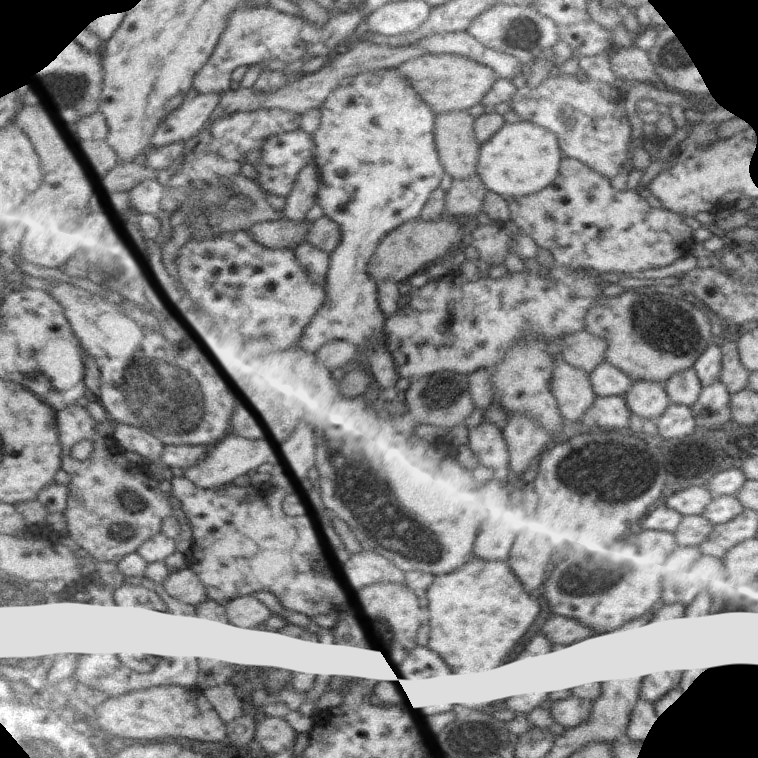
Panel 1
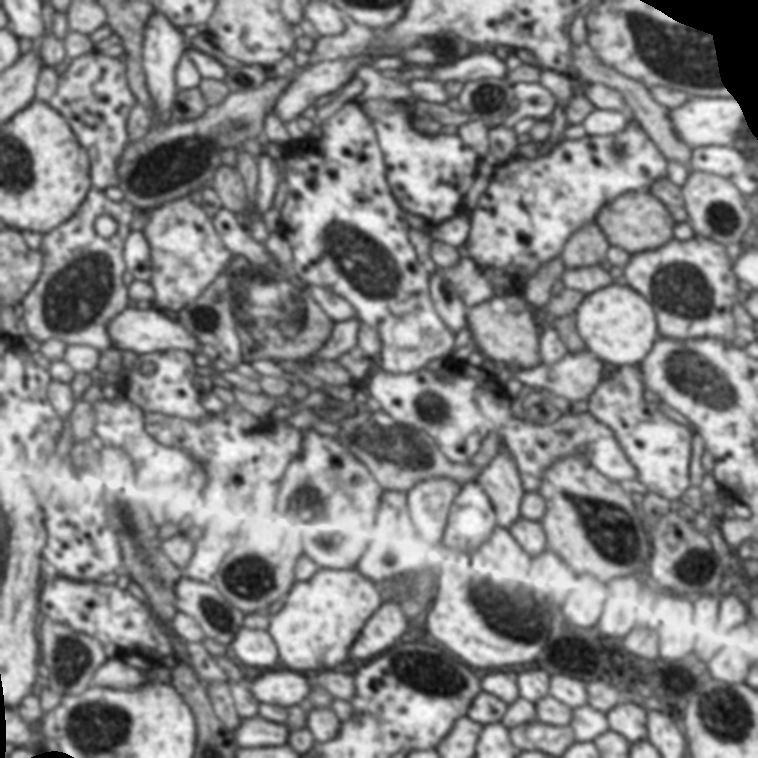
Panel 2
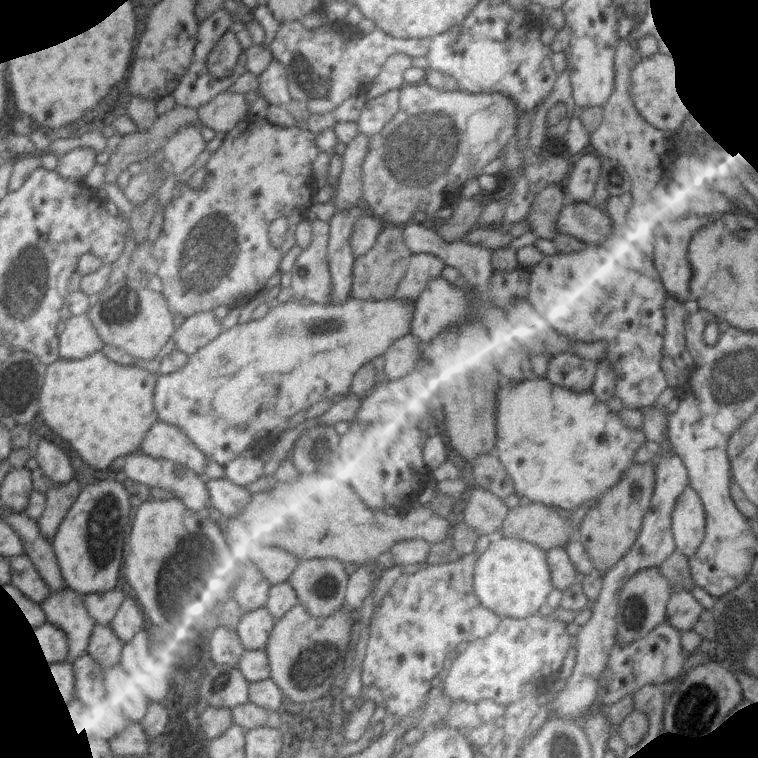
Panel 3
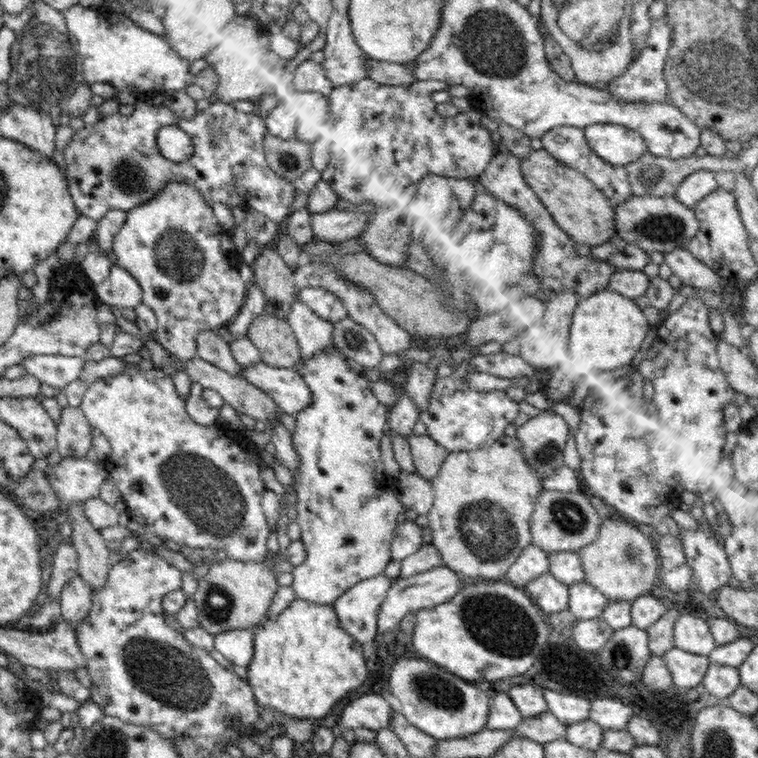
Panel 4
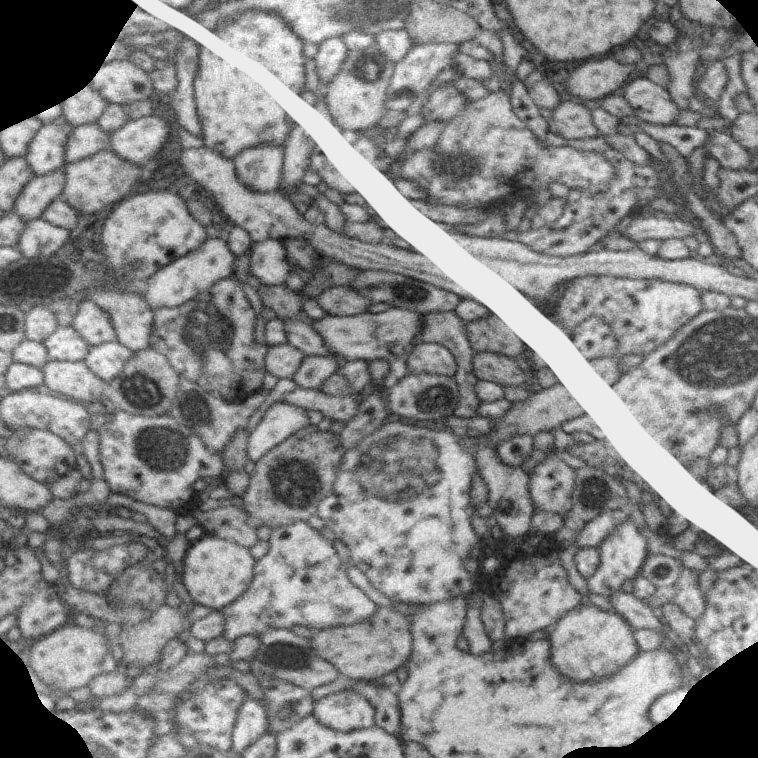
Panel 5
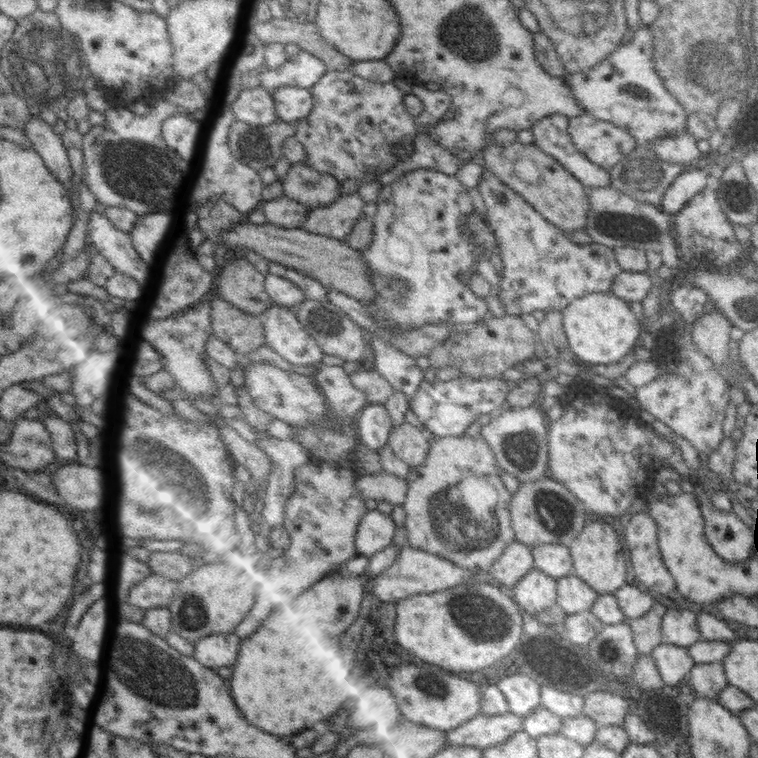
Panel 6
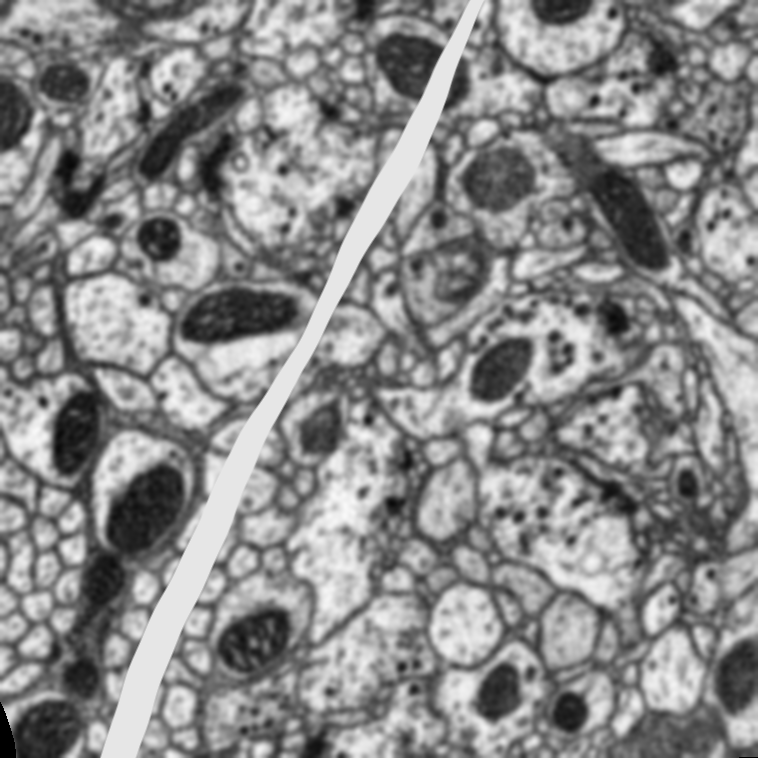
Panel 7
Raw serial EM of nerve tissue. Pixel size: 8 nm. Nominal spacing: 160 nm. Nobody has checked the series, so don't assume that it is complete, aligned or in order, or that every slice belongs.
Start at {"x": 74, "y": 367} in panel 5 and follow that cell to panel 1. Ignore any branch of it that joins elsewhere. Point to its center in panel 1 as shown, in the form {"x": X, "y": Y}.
{"x": 649, "y": 335}

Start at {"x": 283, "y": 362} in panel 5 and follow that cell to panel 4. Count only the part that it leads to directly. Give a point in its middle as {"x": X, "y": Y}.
{"x": 429, "y": 458}

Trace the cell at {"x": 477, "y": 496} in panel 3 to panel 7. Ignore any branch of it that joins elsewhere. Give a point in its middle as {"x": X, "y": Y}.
{"x": 473, "y": 565}

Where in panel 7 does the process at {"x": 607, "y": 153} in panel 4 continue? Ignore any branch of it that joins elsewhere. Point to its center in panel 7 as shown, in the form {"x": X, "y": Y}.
{"x": 663, "y": 606}

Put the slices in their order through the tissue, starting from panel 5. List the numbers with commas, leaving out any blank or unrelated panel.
5, 6, 4, 3, 1, 7, 2

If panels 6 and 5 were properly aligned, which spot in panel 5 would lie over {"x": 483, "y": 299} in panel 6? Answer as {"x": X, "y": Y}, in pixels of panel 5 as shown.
{"x": 322, "y": 524}

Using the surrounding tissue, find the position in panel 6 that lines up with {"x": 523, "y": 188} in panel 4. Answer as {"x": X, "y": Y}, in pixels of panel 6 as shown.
{"x": 511, "y": 184}

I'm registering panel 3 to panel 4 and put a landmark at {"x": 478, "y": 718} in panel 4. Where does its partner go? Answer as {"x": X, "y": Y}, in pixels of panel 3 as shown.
{"x": 90, "y": 589}

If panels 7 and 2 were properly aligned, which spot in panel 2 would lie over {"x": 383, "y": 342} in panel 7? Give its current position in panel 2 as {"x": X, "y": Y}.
{"x": 330, "y": 378}

